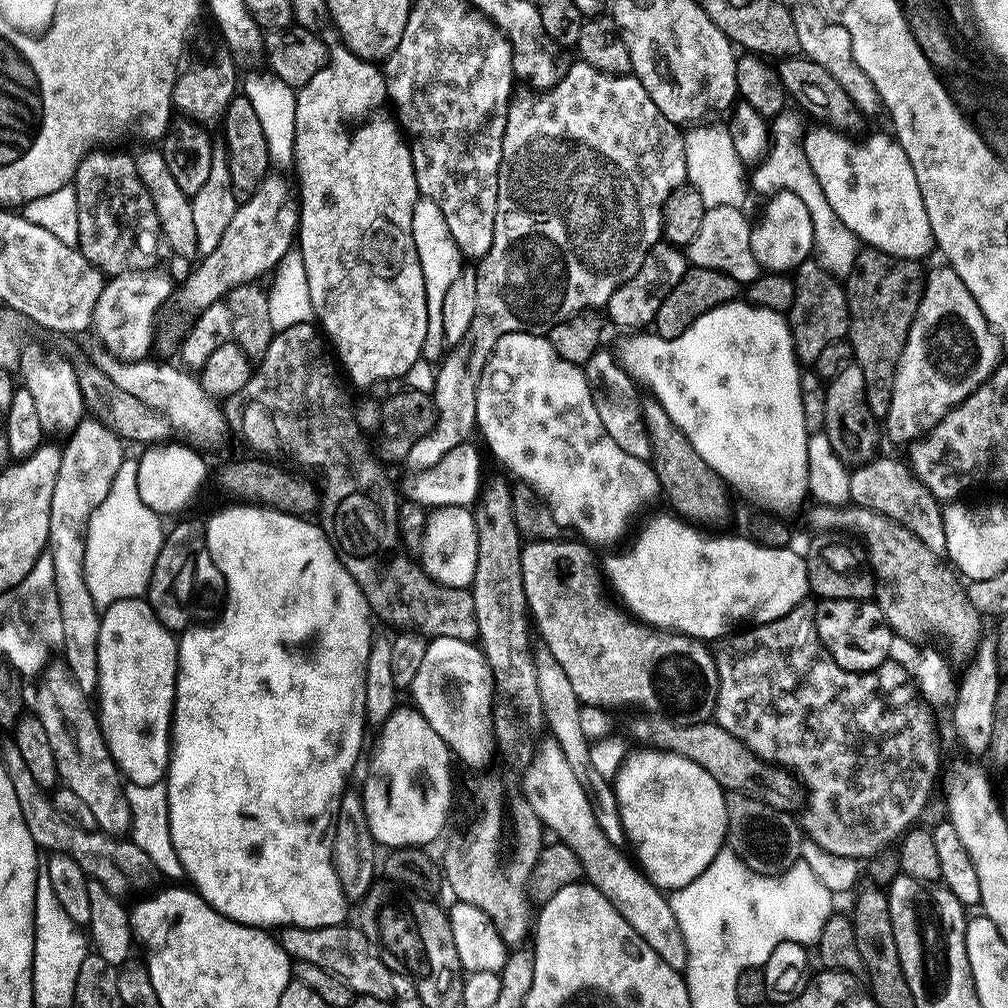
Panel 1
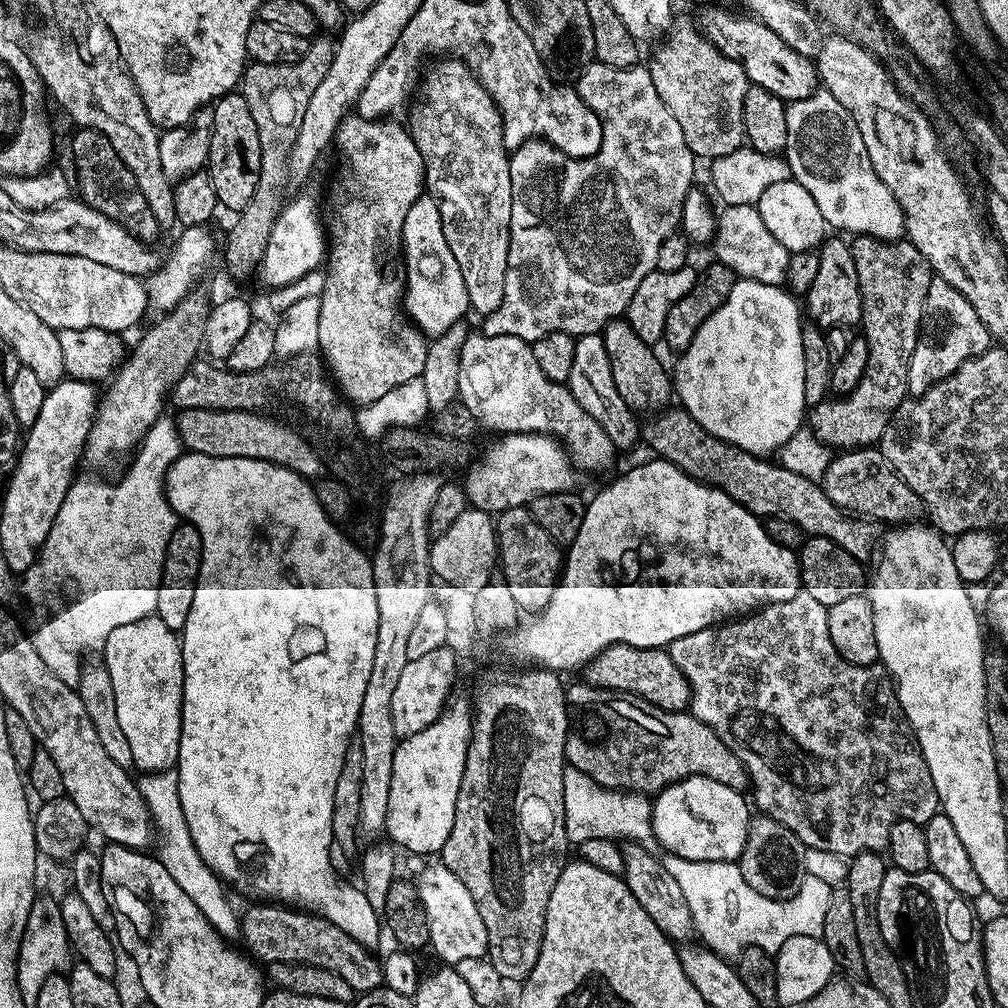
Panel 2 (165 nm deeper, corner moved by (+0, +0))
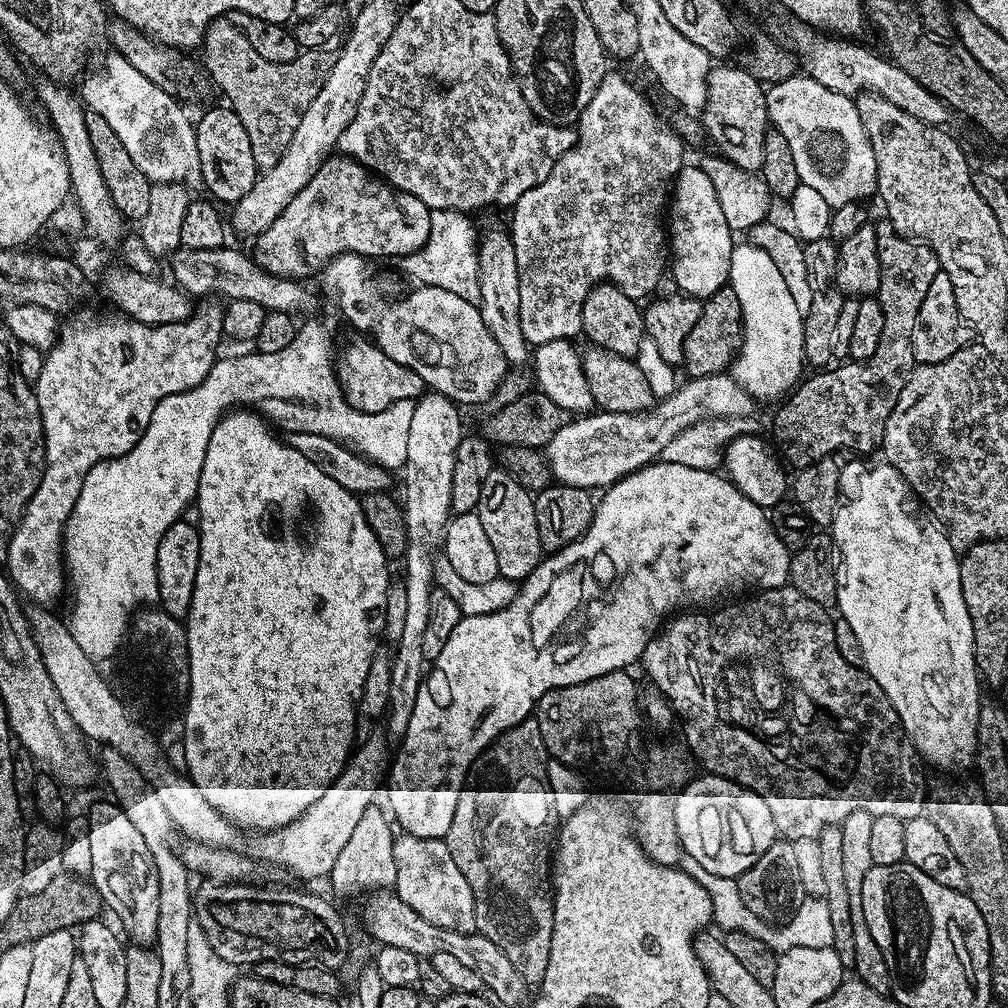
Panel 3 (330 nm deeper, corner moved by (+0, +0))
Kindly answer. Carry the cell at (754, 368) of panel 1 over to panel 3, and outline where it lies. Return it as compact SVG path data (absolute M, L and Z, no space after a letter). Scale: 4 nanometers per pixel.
M750 242L743 243L733 247L728 275L734 294L738 294L744 319L744 341L732 362L730 375L751 399L757 402L779 401L797 387L801 379L800 367L806 364L804 313L798 310L786 286L786 278L778 274L778 266L774 266L770 254L766 254L766 250L758 250L758 246Z

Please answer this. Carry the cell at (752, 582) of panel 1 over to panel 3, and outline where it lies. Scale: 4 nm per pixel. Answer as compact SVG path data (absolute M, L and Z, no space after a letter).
M659 459L647 464L645 468L629 473L616 483L608 485L601 496L604 497L601 500L599 497L596 512L584 535L579 536L566 547L545 555L537 568L519 585L519 592L508 606L496 613L478 614L477 616L461 615L458 626L454 626L454 634L450 634L450 638L446 638L446 646L442 646L442 654L438 654L438 658L427 669L424 679L420 681L420 689L414 698L414 710L410 714L410 722L403 736L399 737L400 749L397 752L395 749L394 759L391 761L390 771L386 776L389 804L387 807L395 823L399 827L401 824L404 827L401 829L407 835L444 840L450 830L450 822L454 822L454 806L458 806L458 794L464 788L465 780L468 779L470 766L495 742L496 737L516 726L518 722L529 719L533 715L536 703L550 690L581 684L590 678L598 678L602 674L627 669L632 666L628 664L634 663L635 660L637 663L643 657L646 646L652 641L657 631L656 620L667 621L669 617L679 613L683 608L696 610L701 606L708 606L711 600L716 600L719 596L726 595L727 592L740 592L743 588L752 588L748 590L782 588L789 583L790 553L786 550L786 546L782 546L778 534L774 534L769 513L752 502L746 494L740 492L728 476L719 471L695 469L691 466L679 465L677 462Z

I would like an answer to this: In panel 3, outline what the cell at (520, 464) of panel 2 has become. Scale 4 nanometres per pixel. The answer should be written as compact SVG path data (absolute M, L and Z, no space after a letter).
M731 375L707 376L697 380L689 379L687 383L679 385L676 391L668 397L653 403L647 412L602 412L593 411L591 414L580 414L569 419L556 431L554 438L550 438L546 449L549 469L552 471L553 481L589 490L607 489L608 485L616 483L631 472L645 468L659 459L670 440L682 430L705 417L751 417L758 408L757 401L746 398L744 389L739 388Z

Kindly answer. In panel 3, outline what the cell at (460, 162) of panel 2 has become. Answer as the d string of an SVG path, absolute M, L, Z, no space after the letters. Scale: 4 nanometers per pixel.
M507 231L488 232L485 236L481 235L479 237L478 270L480 271L480 303L478 307L482 314L482 322L486 322L486 330L490 330L494 342L498 342L498 346L509 365L527 365L530 360L530 345L527 338L522 334L522 322L518 310L518 262L514 254L511 235Z

